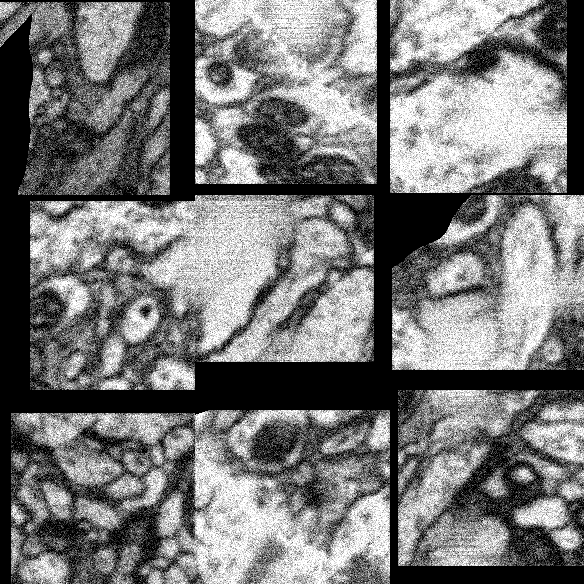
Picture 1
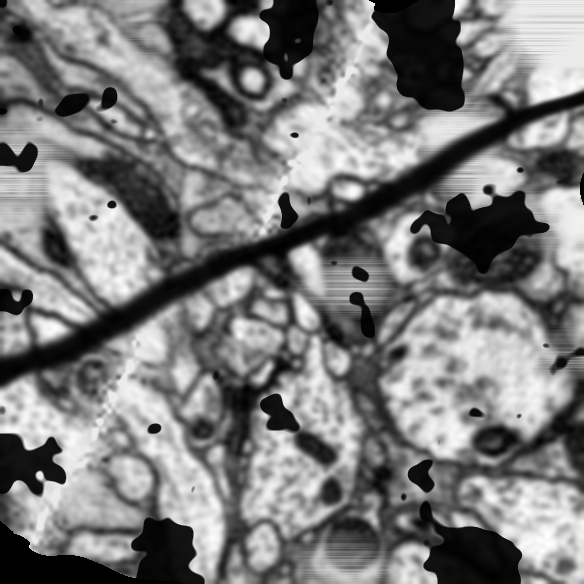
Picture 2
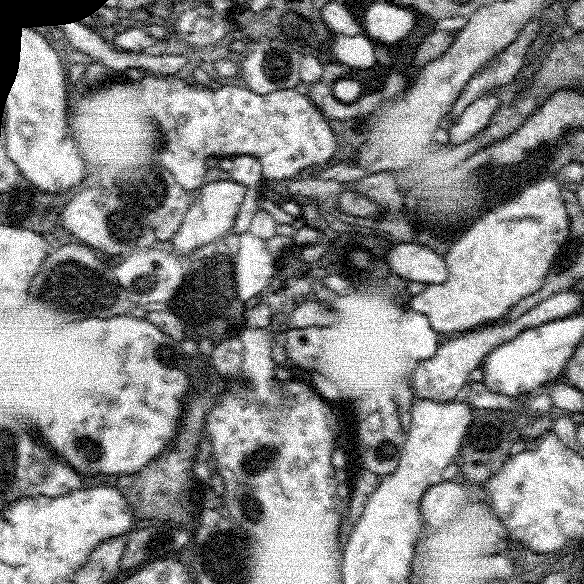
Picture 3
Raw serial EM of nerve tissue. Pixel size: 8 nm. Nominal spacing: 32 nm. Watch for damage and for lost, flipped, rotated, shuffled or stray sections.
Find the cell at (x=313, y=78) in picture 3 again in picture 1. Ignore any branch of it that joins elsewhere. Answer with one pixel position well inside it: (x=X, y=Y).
(x=570, y=489)

